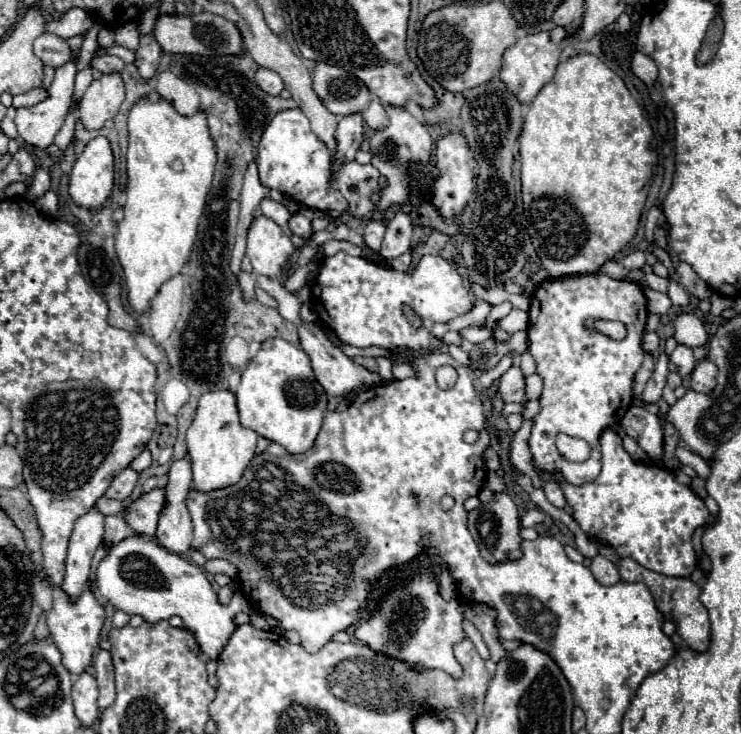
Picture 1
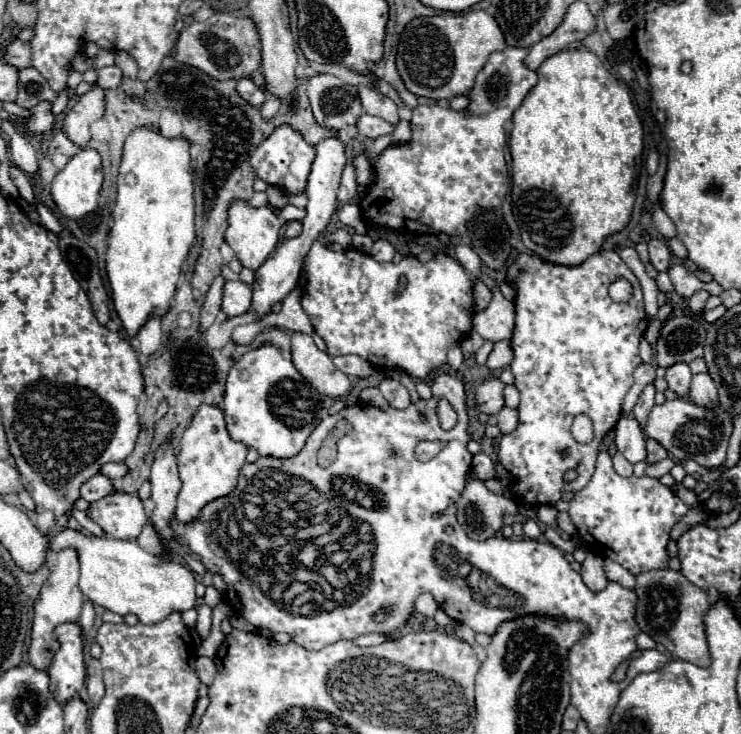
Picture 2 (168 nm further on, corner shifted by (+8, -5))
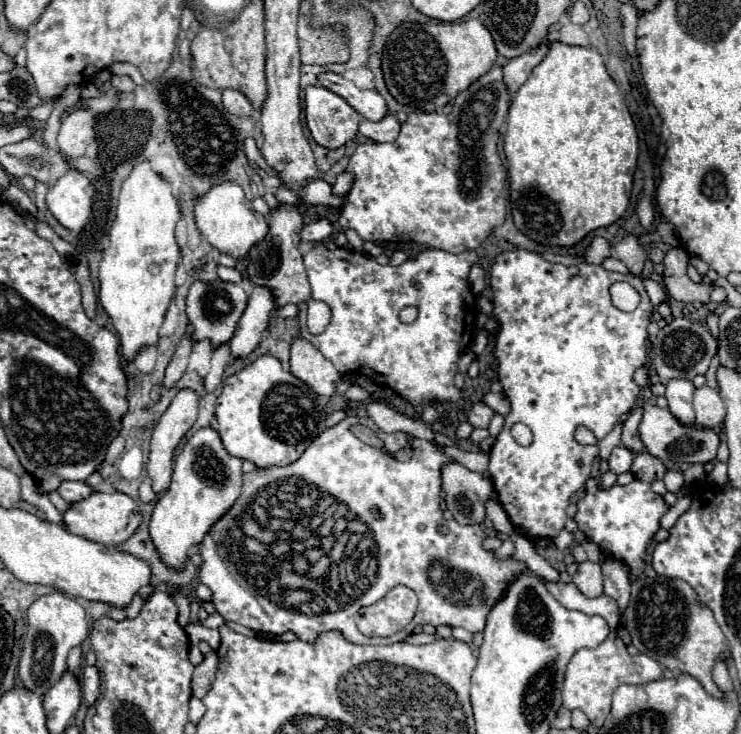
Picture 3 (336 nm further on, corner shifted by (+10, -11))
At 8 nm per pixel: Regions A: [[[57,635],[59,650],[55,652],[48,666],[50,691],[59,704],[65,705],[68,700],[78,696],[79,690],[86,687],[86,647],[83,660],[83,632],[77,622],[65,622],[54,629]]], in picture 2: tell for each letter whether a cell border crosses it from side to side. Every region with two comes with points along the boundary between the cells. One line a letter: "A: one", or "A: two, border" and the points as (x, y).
A: one

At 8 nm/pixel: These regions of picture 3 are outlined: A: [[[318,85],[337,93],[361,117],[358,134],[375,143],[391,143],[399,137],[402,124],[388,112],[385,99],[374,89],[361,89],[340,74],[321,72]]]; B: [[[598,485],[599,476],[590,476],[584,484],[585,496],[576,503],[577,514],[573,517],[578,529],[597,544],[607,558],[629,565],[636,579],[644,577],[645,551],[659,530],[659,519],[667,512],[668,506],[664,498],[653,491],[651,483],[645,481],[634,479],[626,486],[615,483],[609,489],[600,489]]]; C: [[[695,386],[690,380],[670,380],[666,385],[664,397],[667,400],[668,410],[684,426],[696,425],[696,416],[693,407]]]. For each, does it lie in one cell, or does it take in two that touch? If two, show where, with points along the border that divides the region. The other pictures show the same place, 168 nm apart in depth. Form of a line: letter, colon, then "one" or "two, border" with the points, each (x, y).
A: two, border (389, 112), (376, 121), (366, 118), (361, 119)
B: one
C: one

